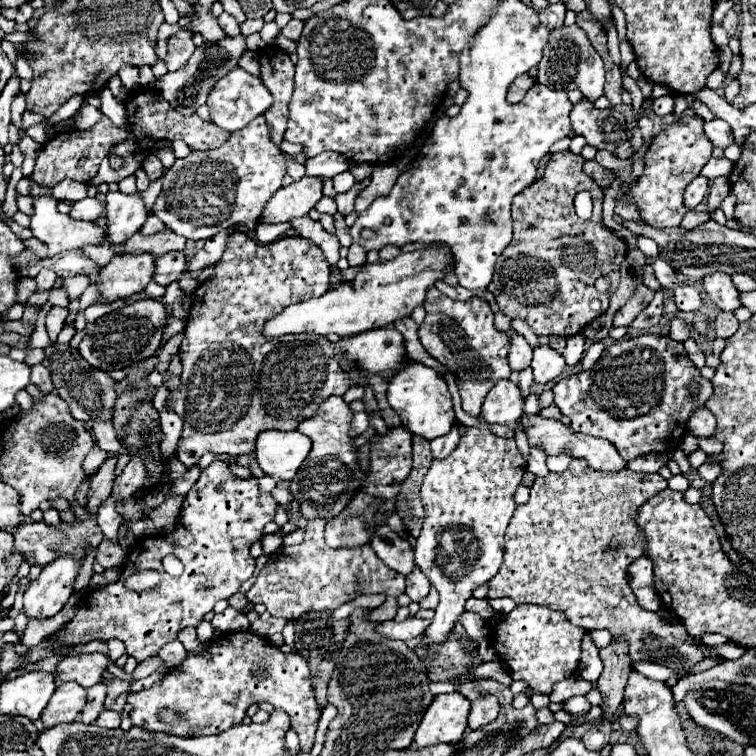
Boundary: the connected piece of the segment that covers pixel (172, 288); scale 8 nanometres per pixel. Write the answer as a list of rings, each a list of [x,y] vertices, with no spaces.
[[[177,281],[169,284],[165,289],[167,289],[167,291],[165,291],[165,295],[161,297],[161,301],[163,301],[165,305],[171,305],[173,302],[183,303],[188,297],[188,295],[180,289]]]

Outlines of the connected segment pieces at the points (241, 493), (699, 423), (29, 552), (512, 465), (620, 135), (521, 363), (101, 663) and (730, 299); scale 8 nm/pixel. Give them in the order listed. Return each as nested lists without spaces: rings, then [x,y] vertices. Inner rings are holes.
[[[213,461],[201,471],[201,477],[187,494],[179,517],[183,521],[175,527],[173,541],[169,537],[141,539],[131,553],[135,559],[125,565],[119,581],[89,593],[75,617],[53,633],[55,641],[71,647],[95,639],[121,639],[137,663],[155,657],[165,643],[177,639],[181,629],[199,625],[219,599],[229,599],[253,575],[255,559],[249,555],[249,547],[259,541],[267,521],[273,521],[275,507],[275,499],[259,489],[255,477],[241,479],[231,473],[227,463]],[[169,553],[185,565],[179,577],[167,575],[161,567],[163,555]],[[141,569],[161,571],[163,579],[157,591],[133,593],[125,589],[123,581]]]
[[[697,407],[691,411],[689,417],[689,431],[693,435],[701,435],[701,437],[709,437],[715,431],[715,417],[707,407]]]
[[[75,521],[71,525],[61,523],[55,527],[47,523],[23,523],[13,535],[15,535],[15,551],[25,555],[29,563],[39,563],[39,565],[47,565],[49,561],[53,561],[55,553],[75,553],[83,561],[87,551],[81,551],[81,545],[87,541],[91,547],[97,547],[103,541],[103,535],[99,533],[95,521],[83,521],[83,523]]]
[[[467,427],[463,437],[459,439],[459,445],[445,459],[433,459],[423,479],[421,501],[425,507],[425,521],[421,535],[415,541],[415,565],[427,575],[427,579],[439,591],[441,597],[435,609],[435,617],[431,619],[431,625],[417,637],[419,643],[415,647],[415,653],[421,661],[425,675],[429,675],[431,653],[435,653],[435,647],[447,641],[455,621],[465,611],[465,601],[473,595],[473,591],[479,585],[493,579],[503,563],[505,531],[515,511],[513,493],[521,483],[523,473],[525,473],[525,457],[517,449],[513,437],[497,437],[489,429]]]
[[[581,99],[573,105],[571,111],[573,131],[587,139],[587,143],[595,149],[615,149],[619,147],[627,135],[625,117],[617,109],[595,109],[589,99]]]
[[[509,331],[507,337],[509,337],[509,343],[511,343],[509,355],[507,355],[511,369],[521,371],[521,369],[529,367],[529,363],[531,363],[531,347],[529,347],[529,343],[517,331]]]
[[[103,653],[65,657],[57,667],[57,679],[75,681],[87,689],[103,681],[103,673],[107,671],[107,665],[109,665],[109,657]]]
[[[713,273],[701,279],[703,291],[709,295],[709,299],[723,311],[735,311],[741,307],[739,303],[739,291],[731,283],[731,277],[725,273]]]

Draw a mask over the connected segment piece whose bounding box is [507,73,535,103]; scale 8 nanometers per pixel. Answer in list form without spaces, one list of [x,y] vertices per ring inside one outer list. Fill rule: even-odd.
[[[521,75],[521,77],[517,77],[511,85],[509,85],[509,93],[507,93],[507,99],[511,101],[511,103],[519,103],[523,97],[525,97],[525,93],[531,89],[535,85],[535,79],[531,77],[531,75]]]

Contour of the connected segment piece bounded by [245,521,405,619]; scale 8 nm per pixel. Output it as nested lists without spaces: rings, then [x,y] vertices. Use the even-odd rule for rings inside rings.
[[[313,521],[305,527],[305,539],[299,545],[293,545],[285,551],[277,551],[269,557],[265,569],[259,573],[253,587],[245,593],[251,603],[263,603],[267,611],[273,617],[285,617],[285,619],[299,619],[307,613],[333,613],[343,603],[351,601],[357,593],[383,593],[397,597],[405,591],[405,577],[389,569],[373,551],[371,545],[365,545],[363,549],[331,549],[323,541],[323,529],[327,521]]]

